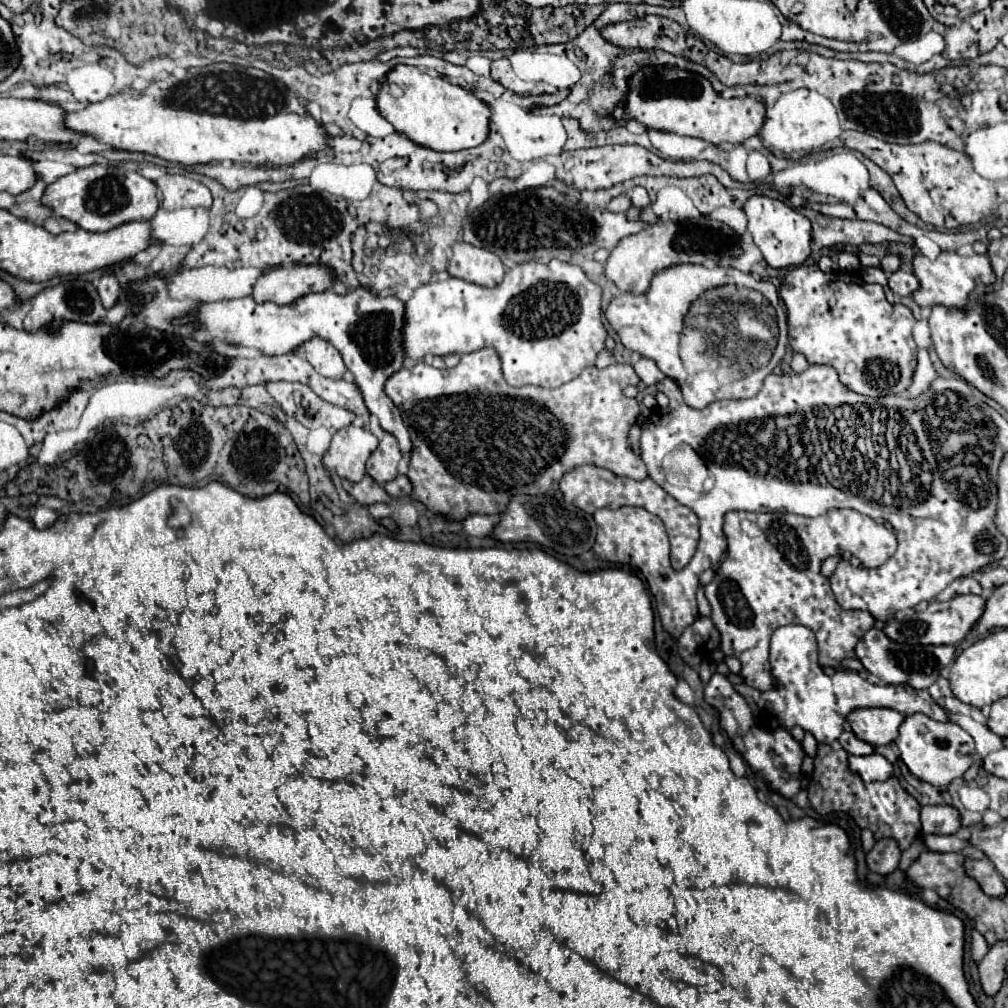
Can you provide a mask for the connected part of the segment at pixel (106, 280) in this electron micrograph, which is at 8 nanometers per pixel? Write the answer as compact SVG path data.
M106 273L106 275L100 279L100 283L98 283L96 289L98 289L98 295L100 295L100 299L102 299L102 305L104 305L106 309L110 309L110 307L116 305L118 297L120 297L120 285L118 285L118 281L116 281L116 277L114 277L112 273Z

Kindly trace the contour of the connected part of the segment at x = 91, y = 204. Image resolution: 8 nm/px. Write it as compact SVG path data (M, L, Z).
M90 165L68 173L46 185L42 205L58 217L64 217L86 231L110 231L128 221L150 221L158 209L156 185L136 171L114 165Z

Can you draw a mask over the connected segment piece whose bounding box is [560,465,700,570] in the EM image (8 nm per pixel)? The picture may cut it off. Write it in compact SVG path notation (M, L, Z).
M582 465L572 469L570 473L566 473L560 481L560 491L564 493L564 501L576 505L578 509L586 511L586 513L594 513L596 509L608 507L608 509L618 509L622 505L634 505L634 507L642 507L654 515L658 515L666 529L670 541L670 560L672 567L676 570L682 569L692 559L696 547L698 547L698 517L694 515L692 509L684 507L682 503L678 503L674 497L670 497L658 483L654 483L650 477L636 481L636 479L626 479L626 477L618 477L608 469L600 469L594 465Z

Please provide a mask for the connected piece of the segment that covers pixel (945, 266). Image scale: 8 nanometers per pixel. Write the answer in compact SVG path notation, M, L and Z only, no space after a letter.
M942 251L936 261L928 261L924 255L916 255L912 261L914 275L918 277L918 291L912 293L914 301L920 307L934 307L934 305L946 305L946 307L964 307L970 291L976 287L976 283L994 283L994 271L990 267L988 255L970 255L960 257L950 251Z

